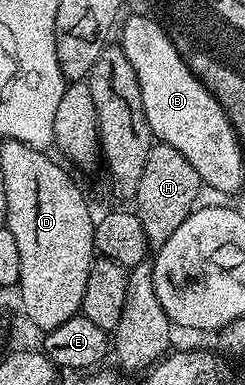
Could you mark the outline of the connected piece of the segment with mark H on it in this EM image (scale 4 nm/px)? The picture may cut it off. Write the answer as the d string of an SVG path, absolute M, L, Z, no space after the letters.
M157 142L147 152L147 164L143 164L143 176L139 176L139 184L135 191L137 206L135 213L139 224L143 224L143 232L147 232L150 243L160 244L165 242L187 220L198 205L197 193L203 190L203 183L199 172L183 160L175 148Z

